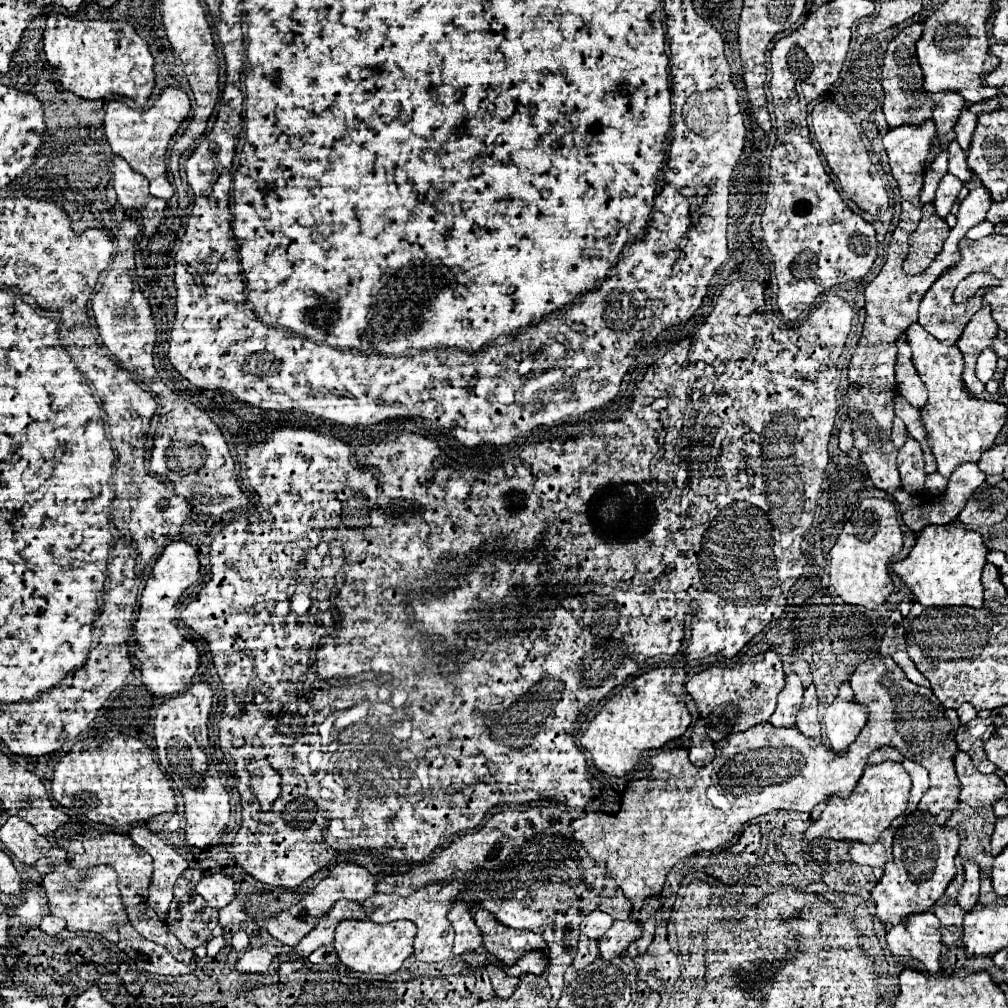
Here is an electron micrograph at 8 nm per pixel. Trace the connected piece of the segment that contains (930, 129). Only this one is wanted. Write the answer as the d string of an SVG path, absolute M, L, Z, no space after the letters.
M926 120L920 128L916 128L916 126L900 126L900 128L888 130L888 134L884 136L884 150L888 154L892 174L894 174L896 182L898 182L898 188L900 188L900 194L902 194L902 220L912 222L914 210L918 210L920 188L922 188L922 182L924 182L924 172L926 172L926 158L928 158L928 152L932 150L936 140L940 144L954 140L954 130L950 134L936 136L934 122Z

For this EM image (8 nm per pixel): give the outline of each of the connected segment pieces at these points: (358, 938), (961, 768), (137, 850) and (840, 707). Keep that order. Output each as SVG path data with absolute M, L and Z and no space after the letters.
M344 920L336 926L334 948L338 960L356 972L374 972L374 974L392 974L402 962L412 954L412 942L416 936L416 926L410 920L398 920L388 924L374 924L370 920Z
M964 752L956 754L956 774L962 784L960 802L980 808L980 806L992 806L996 800L1002 800L1006 796L1006 786L998 778L998 774L984 776L978 772L978 768L972 764L970 756Z
M88 830L84 834L84 854L70 856L67 863L69 867L78 870L92 868L96 864L108 864L118 872L118 888L124 898L124 906L134 906L148 900L148 886L152 880L152 858L126 834Z
M836 698L824 714L824 732L826 738L836 752L844 752L860 734L860 730L866 724L868 710L854 702L854 700L842 700Z

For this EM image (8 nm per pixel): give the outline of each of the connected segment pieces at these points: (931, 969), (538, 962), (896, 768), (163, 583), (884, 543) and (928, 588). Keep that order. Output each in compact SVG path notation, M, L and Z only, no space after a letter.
M932 912L912 914L906 924L888 928L886 942L892 954L920 960L928 974L936 974L940 970L940 924Z
M530 952L530 954L526 954L522 960L518 960L512 968L504 968L510 976L520 976L520 974L524 974L524 972L530 972L530 974L544 974L544 970L546 970L546 966L544 966L544 954L540 954L540 952Z
M882 762L876 766L868 766L848 798L832 796L828 800L822 816L806 828L804 840L832 838L832 840L874 844L878 840L878 836L886 828L890 828L890 824L898 816L904 814L904 810L908 806L908 792L910 792L910 776L902 768L902 764Z
M170 542L156 560L152 576L148 578L140 598L140 612L134 624L134 642L140 648L140 652L134 652L134 656L142 672L142 682L158 696L178 694L186 690L200 664L200 654L196 646L188 642L172 622L174 606L180 602L182 592L200 578L199 570L198 554L188 542Z
M864 500L854 516L846 522L842 538L830 550L830 584L836 594L848 604L860 604L864 608L876 608L894 590L888 574L892 556L902 550L902 532L896 520L896 508L888 500Z
M926 526L920 536L916 538L916 546L908 554L906 560L892 564L892 570L906 582L906 586L914 592L916 600L922 606L972 606L982 608L984 600L984 588L980 582L982 568L986 564L988 548L982 540L982 536L974 530L962 528L962 526Z

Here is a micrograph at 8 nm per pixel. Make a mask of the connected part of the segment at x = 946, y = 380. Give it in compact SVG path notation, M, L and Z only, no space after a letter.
M918 322L912 324L904 332L904 336L912 348L912 364L928 388L928 404L920 410L922 422L928 432L928 442L930 442L932 454L936 456L938 472L944 478L950 478L950 474L960 464L978 462L982 452L994 446L998 432L1006 424L1006 404L980 402L978 398L968 396L968 390L964 388L964 382L962 382L964 360L956 346L940 344Z

